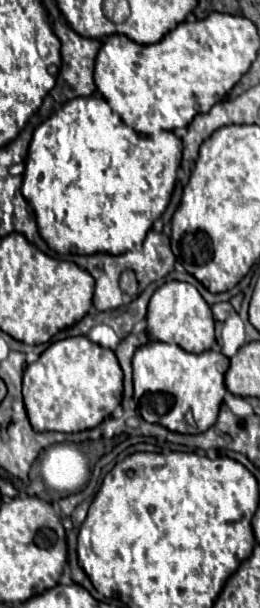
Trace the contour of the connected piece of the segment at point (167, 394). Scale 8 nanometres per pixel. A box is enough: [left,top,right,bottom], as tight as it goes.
[134,340,230,432]

